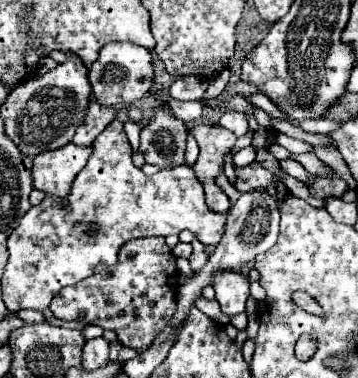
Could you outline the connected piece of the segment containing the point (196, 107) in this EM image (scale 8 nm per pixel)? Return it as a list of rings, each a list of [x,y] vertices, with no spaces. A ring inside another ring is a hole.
[[[166,98],[166,104],[174,112],[174,116],[178,120],[184,120],[184,122],[194,122],[194,120],[200,120],[204,116],[204,106],[198,102],[180,102],[174,98]]]

